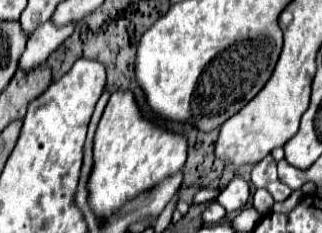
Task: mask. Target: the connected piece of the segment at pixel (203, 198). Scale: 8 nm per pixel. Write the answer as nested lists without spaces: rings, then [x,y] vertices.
[[[204,187],[204,189],[200,189],[200,191],[198,191],[196,195],[194,195],[194,199],[192,199],[192,205],[200,205],[200,203],[208,203],[208,201],[216,199],[220,191],[222,191],[222,187],[218,187],[218,189],[208,189],[208,187]]]

